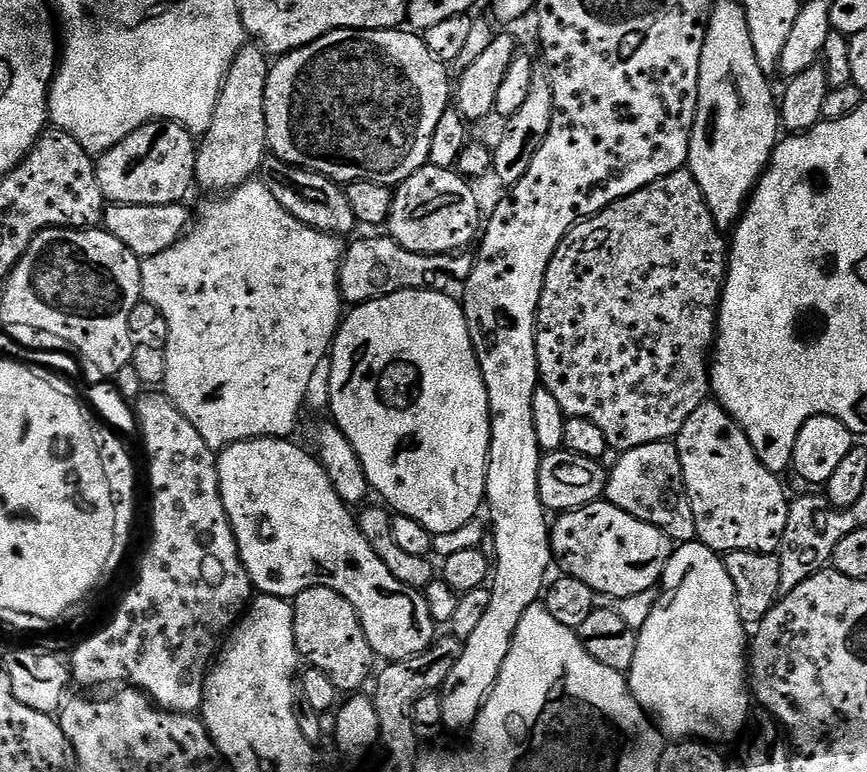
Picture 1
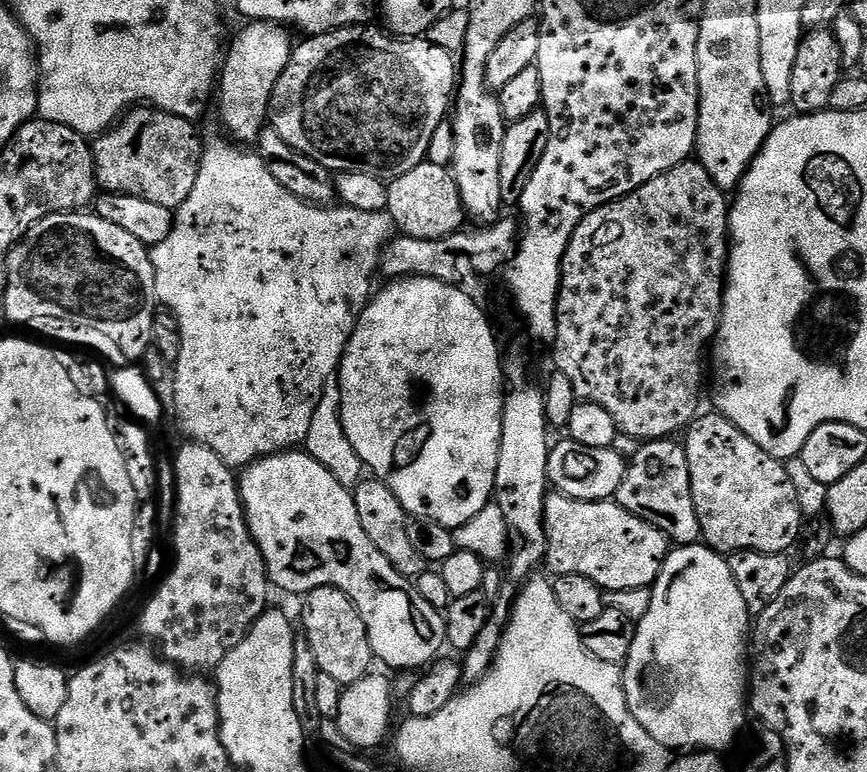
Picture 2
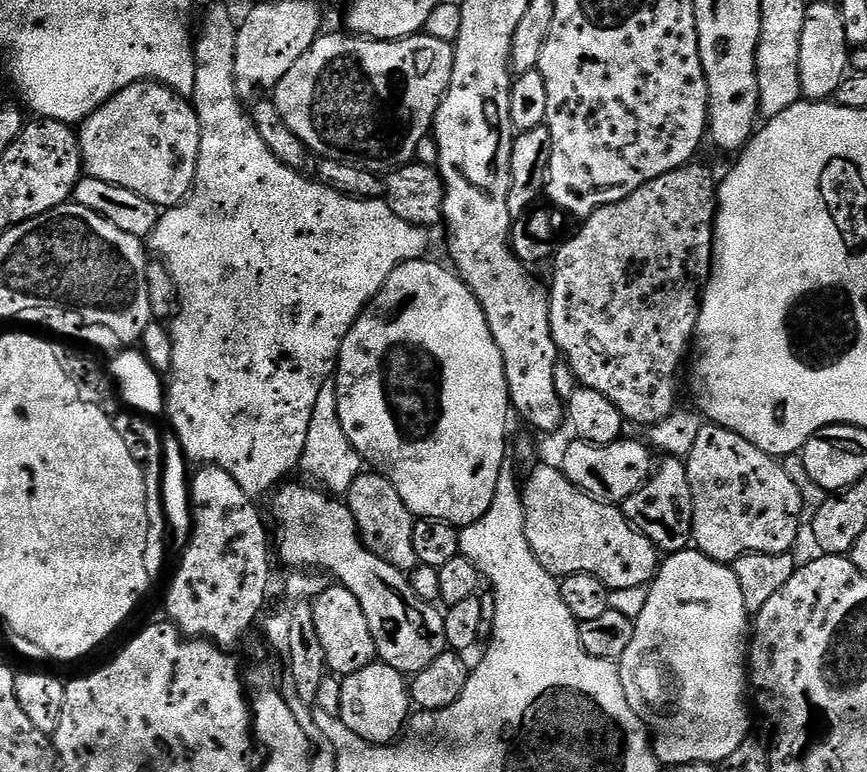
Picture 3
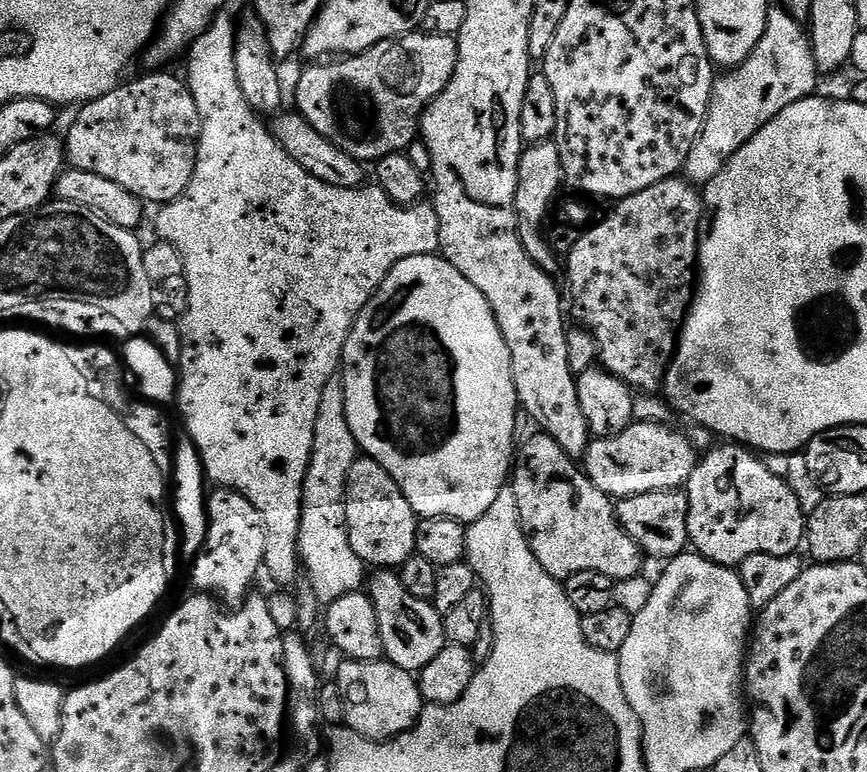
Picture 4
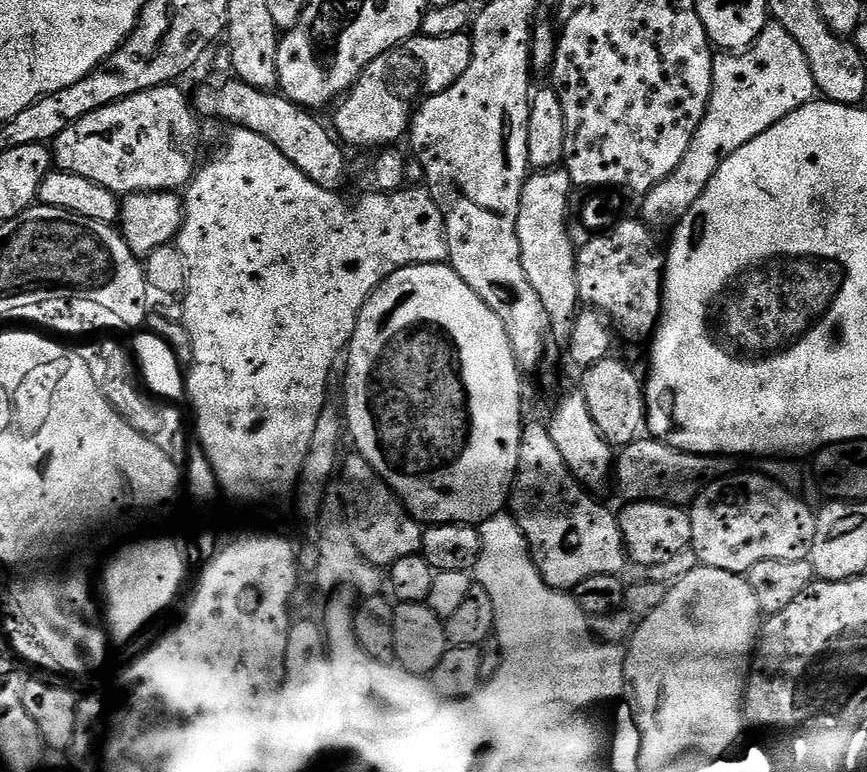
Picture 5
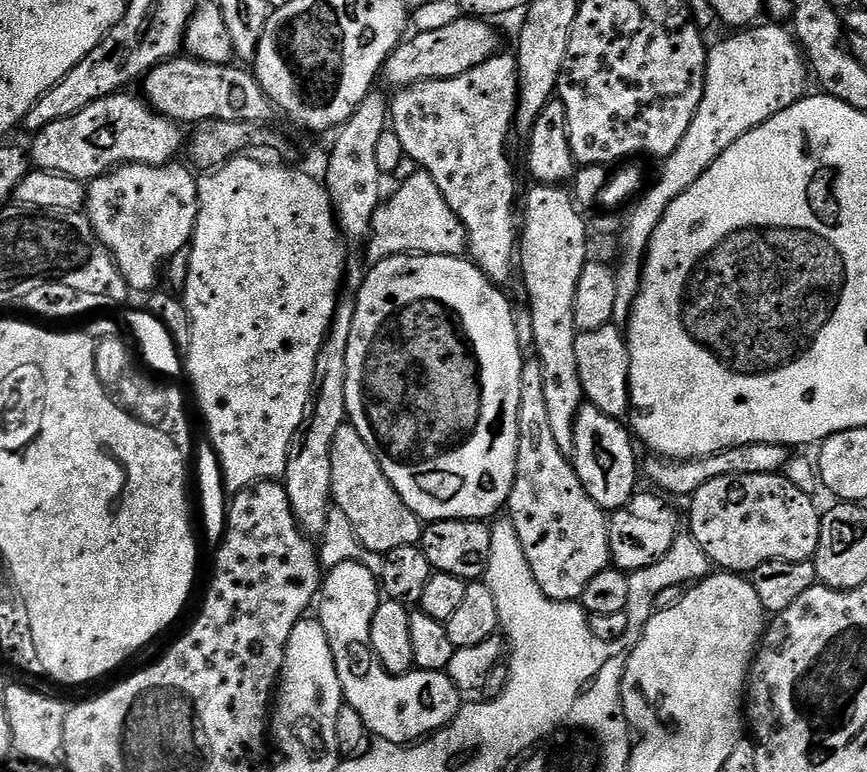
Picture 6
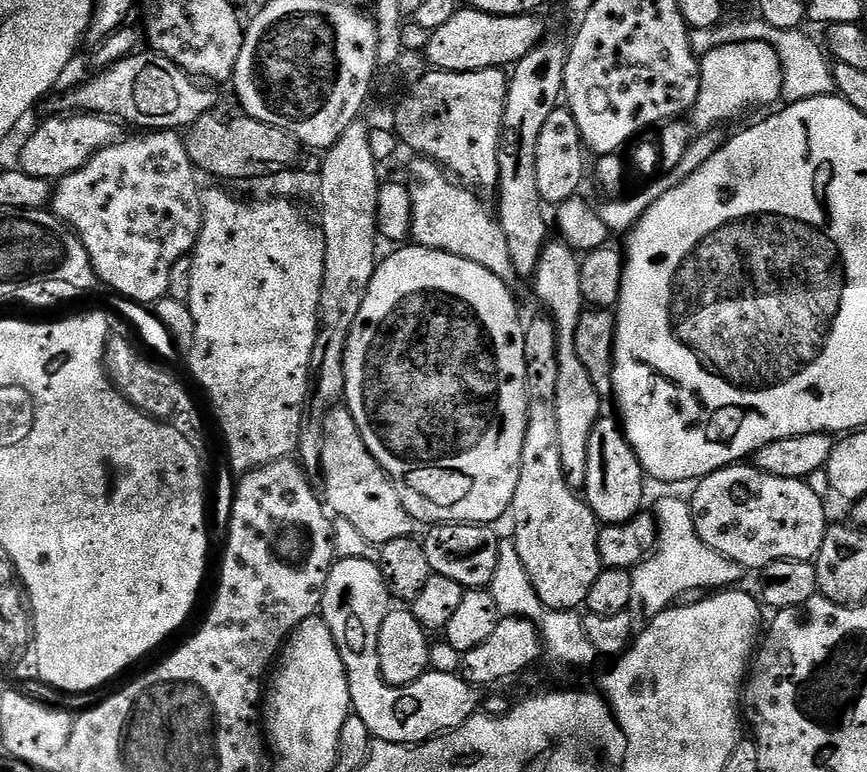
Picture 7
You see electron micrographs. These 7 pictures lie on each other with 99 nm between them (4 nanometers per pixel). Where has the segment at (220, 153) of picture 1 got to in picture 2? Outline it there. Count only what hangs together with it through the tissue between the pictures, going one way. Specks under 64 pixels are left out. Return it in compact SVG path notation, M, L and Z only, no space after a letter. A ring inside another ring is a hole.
M254 20L245 23L245 28L232 40L232 45L227 45L226 55L222 60L222 71L218 76L218 100L220 96L220 120L233 141L248 146L259 141L260 131L269 123L272 91L292 57L294 47L293 33L283 24L271 24L265 20Z

